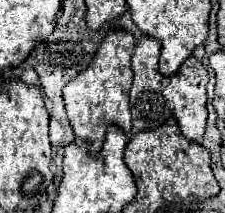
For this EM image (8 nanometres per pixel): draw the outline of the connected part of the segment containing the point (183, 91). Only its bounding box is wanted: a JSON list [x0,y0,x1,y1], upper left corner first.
[130,37,208,141]

